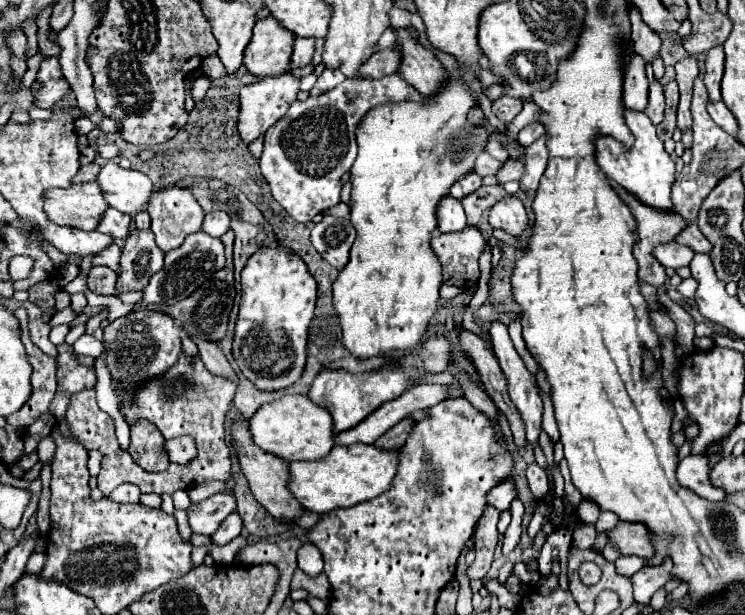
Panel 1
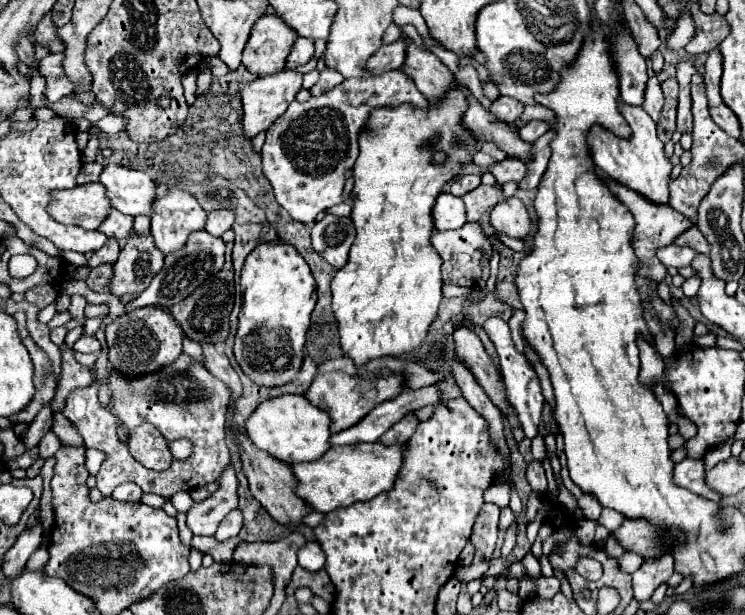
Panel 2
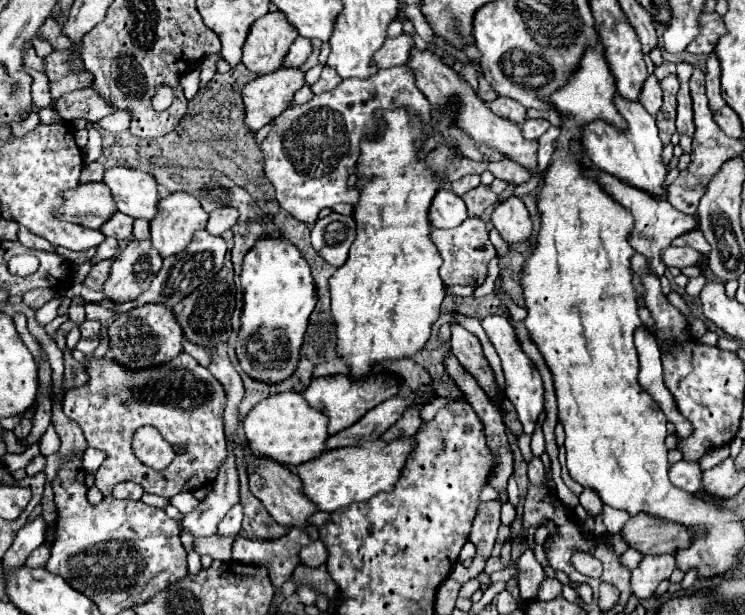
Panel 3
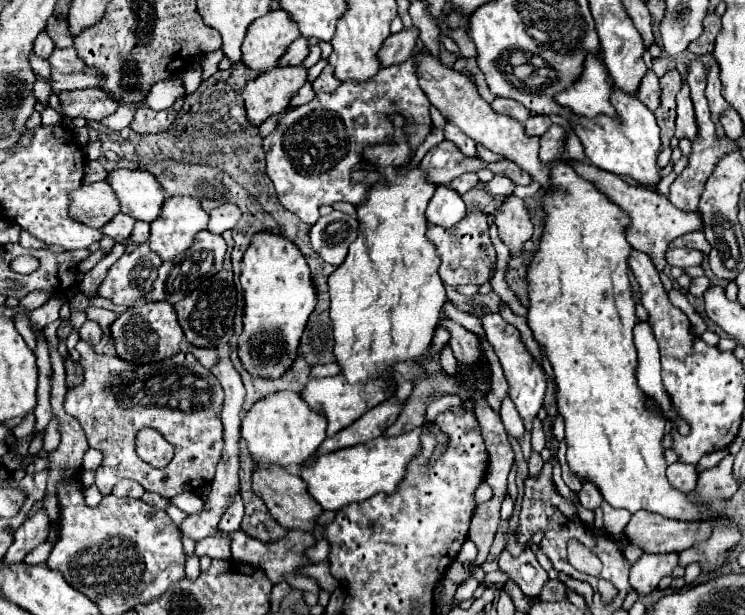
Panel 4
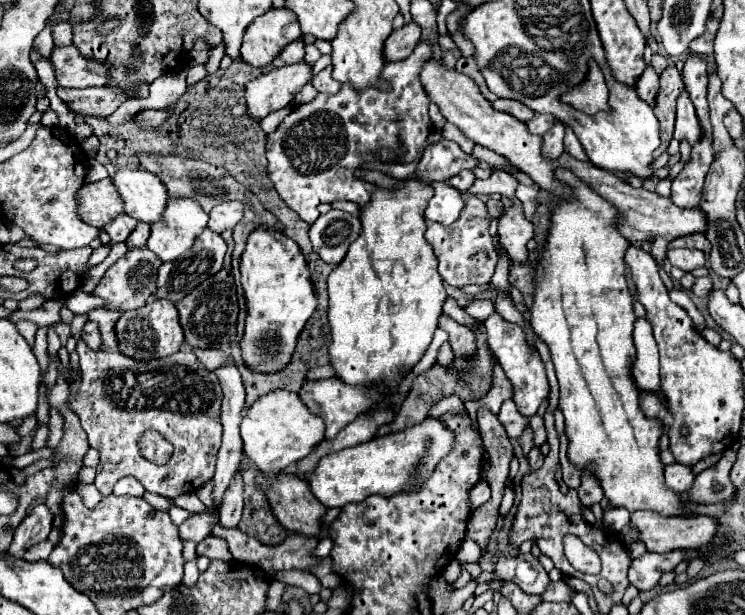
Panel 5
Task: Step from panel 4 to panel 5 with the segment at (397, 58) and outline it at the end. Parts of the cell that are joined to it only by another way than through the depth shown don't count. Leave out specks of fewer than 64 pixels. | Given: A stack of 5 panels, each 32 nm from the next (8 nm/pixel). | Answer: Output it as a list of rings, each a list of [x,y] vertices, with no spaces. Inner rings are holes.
[[[414,20],[408,22],[408,24],[404,24],[402,28],[394,30],[388,36],[386,44],[384,44],[384,56],[388,58],[388,62],[402,60],[402,58],[410,56],[412,50],[416,48],[420,36],[422,36],[422,30],[420,30],[420,26]]]

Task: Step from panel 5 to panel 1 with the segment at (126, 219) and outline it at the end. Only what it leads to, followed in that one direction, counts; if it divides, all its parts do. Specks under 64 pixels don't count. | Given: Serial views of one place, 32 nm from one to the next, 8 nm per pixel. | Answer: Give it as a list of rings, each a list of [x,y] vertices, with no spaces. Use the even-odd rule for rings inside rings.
[[[108,208],[96,230],[102,234],[108,234],[112,238],[126,238],[130,232],[130,220],[132,218],[128,214],[122,214],[122,212],[116,212],[114,208]]]

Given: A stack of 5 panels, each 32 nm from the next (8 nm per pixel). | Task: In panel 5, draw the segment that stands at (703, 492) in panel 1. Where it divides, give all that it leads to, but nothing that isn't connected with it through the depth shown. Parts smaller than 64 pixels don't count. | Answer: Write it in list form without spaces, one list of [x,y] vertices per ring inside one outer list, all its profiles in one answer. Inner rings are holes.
[[[670,464],[664,468],[664,480],[666,480],[666,486],[678,494],[686,492],[690,486],[692,486],[692,480],[694,480],[694,474],[688,466],[682,466],[682,464]]]

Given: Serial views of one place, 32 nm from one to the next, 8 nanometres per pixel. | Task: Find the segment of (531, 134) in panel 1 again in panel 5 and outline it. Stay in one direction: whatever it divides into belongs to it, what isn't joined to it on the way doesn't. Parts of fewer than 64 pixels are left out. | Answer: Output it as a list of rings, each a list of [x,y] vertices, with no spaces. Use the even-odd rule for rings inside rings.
[[[536,114],[532,120],[528,120],[526,122],[526,126],[528,126],[528,130],[532,132],[532,134],[544,134],[544,132],[548,132],[548,128],[552,128],[552,124],[556,124],[556,118],[552,116],[552,114]]]

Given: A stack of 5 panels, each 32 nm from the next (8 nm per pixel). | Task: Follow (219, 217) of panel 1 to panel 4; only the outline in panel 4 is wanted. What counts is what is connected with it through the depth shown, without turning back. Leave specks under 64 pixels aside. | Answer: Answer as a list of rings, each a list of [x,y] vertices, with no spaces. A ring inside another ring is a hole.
[[[220,204],[210,212],[208,230],[214,234],[222,234],[224,230],[230,230],[240,220],[240,208],[236,204]]]

